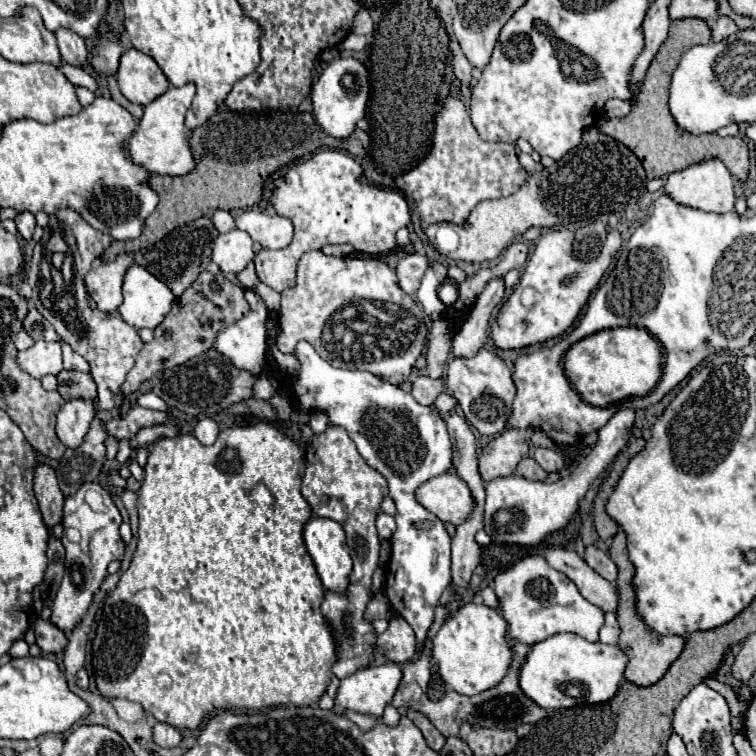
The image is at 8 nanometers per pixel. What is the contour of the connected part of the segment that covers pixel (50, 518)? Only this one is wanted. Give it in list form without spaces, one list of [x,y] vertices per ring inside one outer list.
[[[40,464],[34,468],[34,496],[38,500],[40,512],[48,526],[62,522],[62,504],[64,496],[58,488],[56,474],[50,466]]]

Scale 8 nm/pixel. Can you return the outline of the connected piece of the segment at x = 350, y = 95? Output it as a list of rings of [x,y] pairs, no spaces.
[[[338,58],[324,68],[322,76],[312,86],[312,114],[318,126],[328,136],[348,138],[354,132],[356,122],[364,118],[368,94],[370,94],[370,82],[366,66],[354,58]]]

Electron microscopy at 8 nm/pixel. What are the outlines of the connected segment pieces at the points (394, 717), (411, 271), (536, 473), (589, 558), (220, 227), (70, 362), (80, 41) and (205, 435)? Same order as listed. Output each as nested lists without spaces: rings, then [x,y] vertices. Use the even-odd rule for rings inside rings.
[[[391,704],[387,705],[382,715],[382,721],[388,726],[396,726],[400,720],[400,713],[398,709],[394,708]]]
[[[416,252],[406,254],[406,256],[400,258],[398,264],[396,264],[398,286],[400,286],[406,294],[414,296],[416,290],[418,290],[418,286],[420,286],[420,280],[422,280],[426,268],[428,268],[428,258],[426,258],[426,256],[416,254]]]
[[[524,458],[524,460],[520,460],[520,464],[518,464],[518,468],[516,468],[516,474],[518,476],[522,476],[522,478],[528,478],[528,480],[546,480],[546,472],[532,460],[532,458]]]
[[[586,546],[584,560],[604,580],[608,580],[608,582],[614,582],[616,580],[616,564],[610,560],[610,556],[606,552],[598,550],[596,546]]]
[[[216,210],[216,212],[214,212],[212,222],[219,233],[226,233],[236,228],[232,214],[230,214],[230,212],[226,212],[226,210]]]
[[[62,342],[62,356],[64,356],[64,368],[66,370],[88,372],[88,362],[80,354],[76,354],[66,342]]]
[[[60,28],[54,32],[58,40],[58,48],[62,54],[62,60],[74,66],[86,66],[88,64],[88,48],[82,36],[68,28]]]
[[[202,418],[198,420],[198,424],[194,426],[194,438],[202,444],[202,446],[212,446],[216,436],[218,436],[218,424],[210,418]]]

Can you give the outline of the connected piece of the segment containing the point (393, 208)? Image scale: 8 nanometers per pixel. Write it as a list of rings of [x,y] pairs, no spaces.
[[[318,150],[312,154],[310,160],[292,166],[282,178],[274,180],[276,190],[272,190],[268,204],[274,208],[278,216],[292,220],[294,238],[282,250],[260,248],[256,252],[254,264],[256,264],[258,278],[264,284],[268,284],[270,288],[278,292],[284,292],[296,282],[296,266],[298,266],[300,256],[308,250],[320,250],[326,244],[352,244],[358,252],[364,252],[364,254],[382,254],[382,252],[390,252],[396,248],[396,240],[394,240],[396,230],[410,222],[408,202],[404,200],[400,192],[390,192],[390,190],[382,190],[382,188],[358,182],[360,176],[362,176],[362,166],[350,154],[338,152],[338,150]]]

